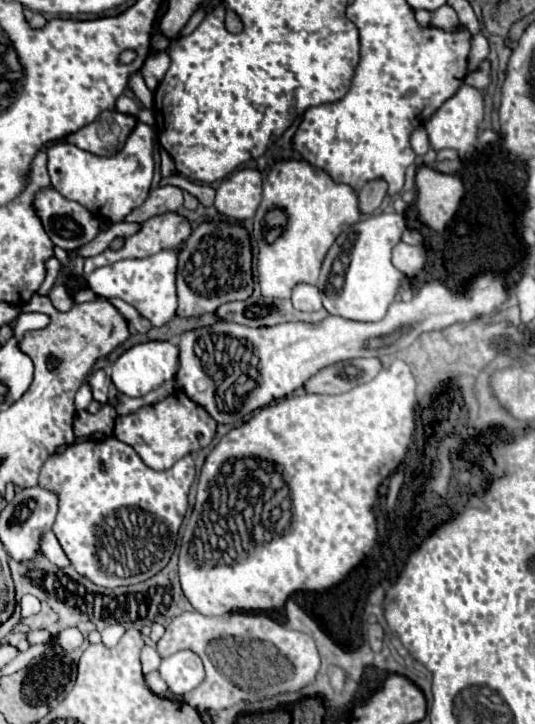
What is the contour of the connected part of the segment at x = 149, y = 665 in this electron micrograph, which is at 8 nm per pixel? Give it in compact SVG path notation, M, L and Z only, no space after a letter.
M143 647L141 651L141 665L143 665L143 673L149 673L149 671L155 671L161 663L161 657L157 655L157 651L153 647Z

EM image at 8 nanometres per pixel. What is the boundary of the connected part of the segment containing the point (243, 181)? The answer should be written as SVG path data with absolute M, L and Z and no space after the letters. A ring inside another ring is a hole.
M239 169L229 175L217 189L215 209L235 221L251 219L261 203L261 173Z

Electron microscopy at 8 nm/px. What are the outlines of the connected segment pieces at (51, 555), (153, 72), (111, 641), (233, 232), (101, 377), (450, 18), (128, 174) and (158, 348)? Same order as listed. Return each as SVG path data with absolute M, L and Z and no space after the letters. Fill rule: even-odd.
M49 531L47 537L45 537L45 541L41 541L41 551L43 551L43 555L45 555L51 563L55 563L57 567L67 567L67 565L69 565L69 559L67 559L67 555L63 553L63 549L61 549L57 537L53 535L53 531Z
M157 53L157 55L149 55L149 59L145 61L143 69L141 69L141 75L147 83L147 87L151 91L155 91L155 87L159 85L159 81L163 79L163 75L167 73L171 65L171 59L169 59L169 53Z
M111 625L111 627L107 627L105 631L101 631L101 641L103 641L105 647L115 647L115 643L119 643L119 639L121 639L123 633L125 633L123 627Z
M201 223L185 241L187 247L179 255L177 269L177 297L179 297L179 317L193 317L215 311L227 301L243 301L253 293L251 275L251 245L249 233L241 225L221 223Z
M95 369L95 371L89 371L87 373L87 383L91 387L91 393L93 393L93 399L99 401L99 403L107 403L107 389L109 389L109 375L103 371L103 369Z
M445 3L445 5L441 5L437 11L433 11L431 25L433 25L433 27L439 27L439 29L445 29L445 31L457 29L459 21L457 21L457 15L455 15L453 7L449 7L449 5Z
M137 123L131 131L125 147L113 157L91 155L71 143L55 143L47 149L49 177L53 187L71 201L87 207L93 215L111 223L123 221L133 209L141 207L149 195L153 181L153 129L145 123Z
M149 341L149 343L141 343L141 345L131 347L129 351L125 351L113 363L111 379L113 379L113 385L117 387L119 393L123 393L127 397L143 397L149 391L163 385L165 381L171 381L173 375L177 373L177 367L179 367L179 351L173 343Z

